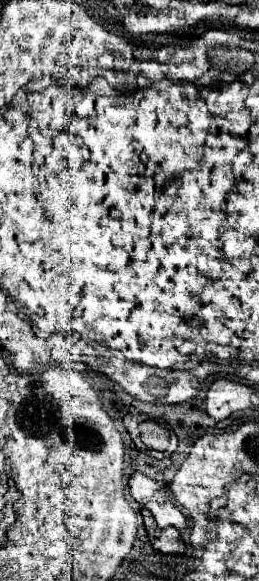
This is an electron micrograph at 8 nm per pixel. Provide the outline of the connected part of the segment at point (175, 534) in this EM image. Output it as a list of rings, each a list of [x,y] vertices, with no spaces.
[[[171,526],[163,530],[153,530],[149,540],[153,548],[163,554],[185,554],[185,542],[181,538],[181,532]]]

